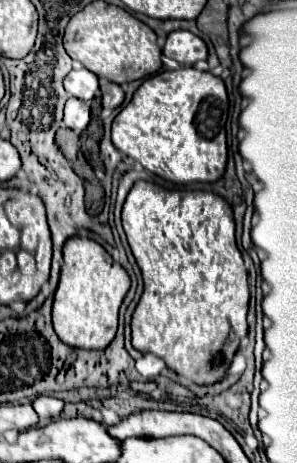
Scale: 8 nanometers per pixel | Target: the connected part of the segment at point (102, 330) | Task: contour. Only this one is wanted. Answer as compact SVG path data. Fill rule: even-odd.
M70 236L64 244L64 264L52 306L52 322L58 338L74 348L106 348L116 336L118 310L128 290L128 272L98 242Z

